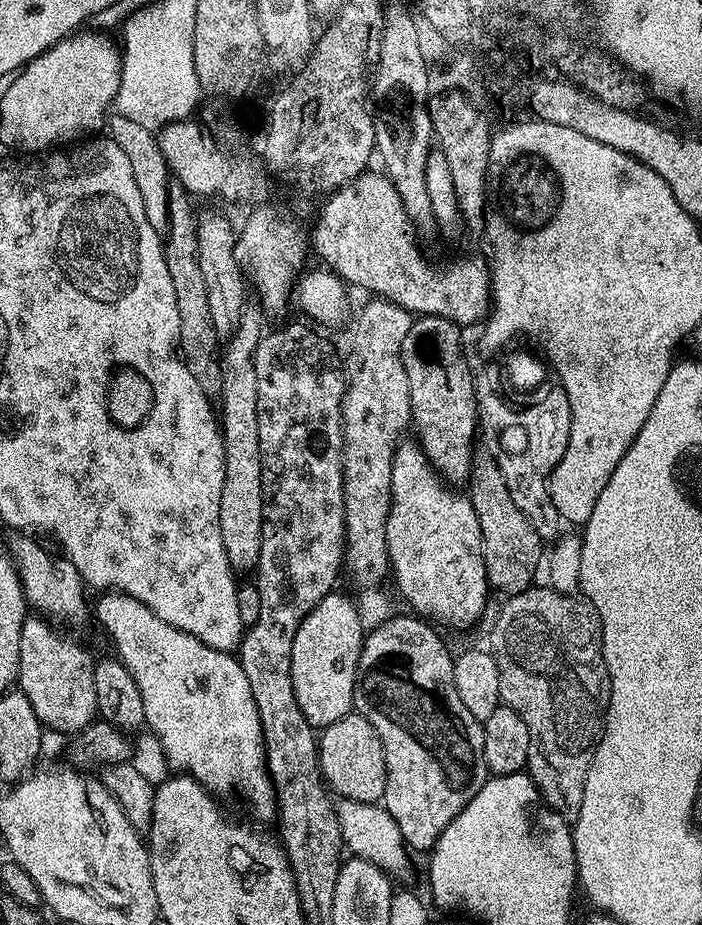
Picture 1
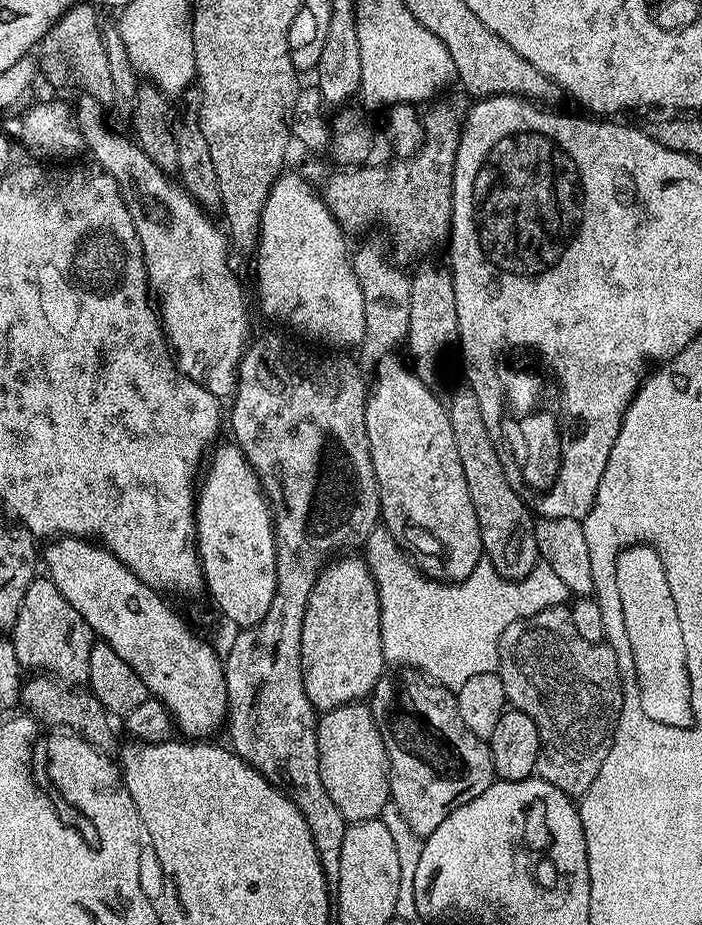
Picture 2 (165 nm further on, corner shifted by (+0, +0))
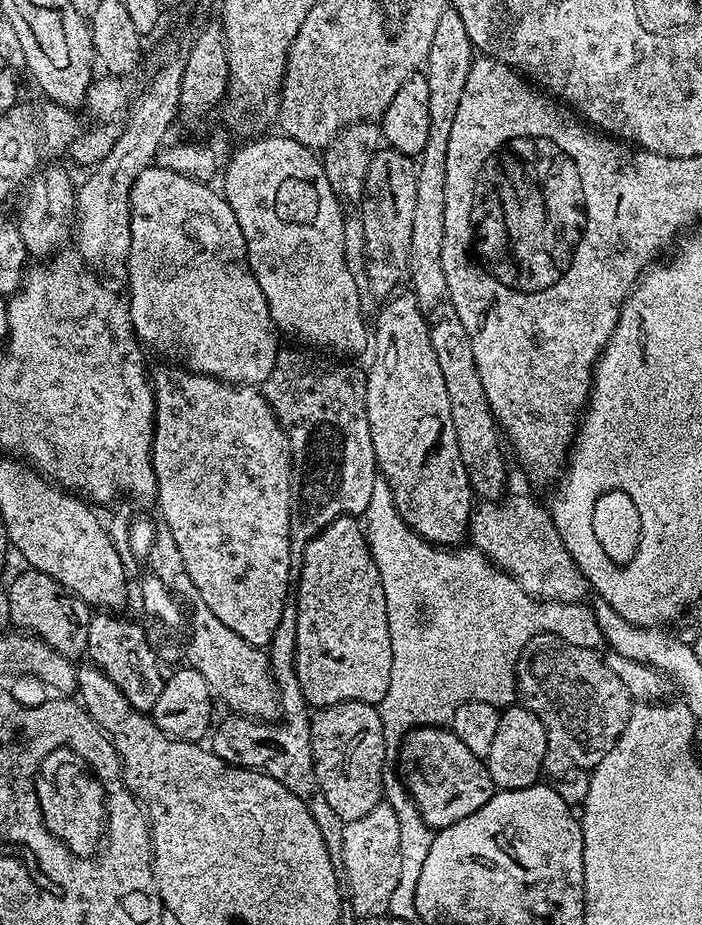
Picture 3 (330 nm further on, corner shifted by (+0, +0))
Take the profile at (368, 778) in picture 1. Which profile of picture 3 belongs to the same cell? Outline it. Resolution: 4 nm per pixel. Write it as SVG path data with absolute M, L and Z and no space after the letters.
M347 700L313 711L312 753L318 786L345 824L363 818L384 800L384 727L379 707Z

